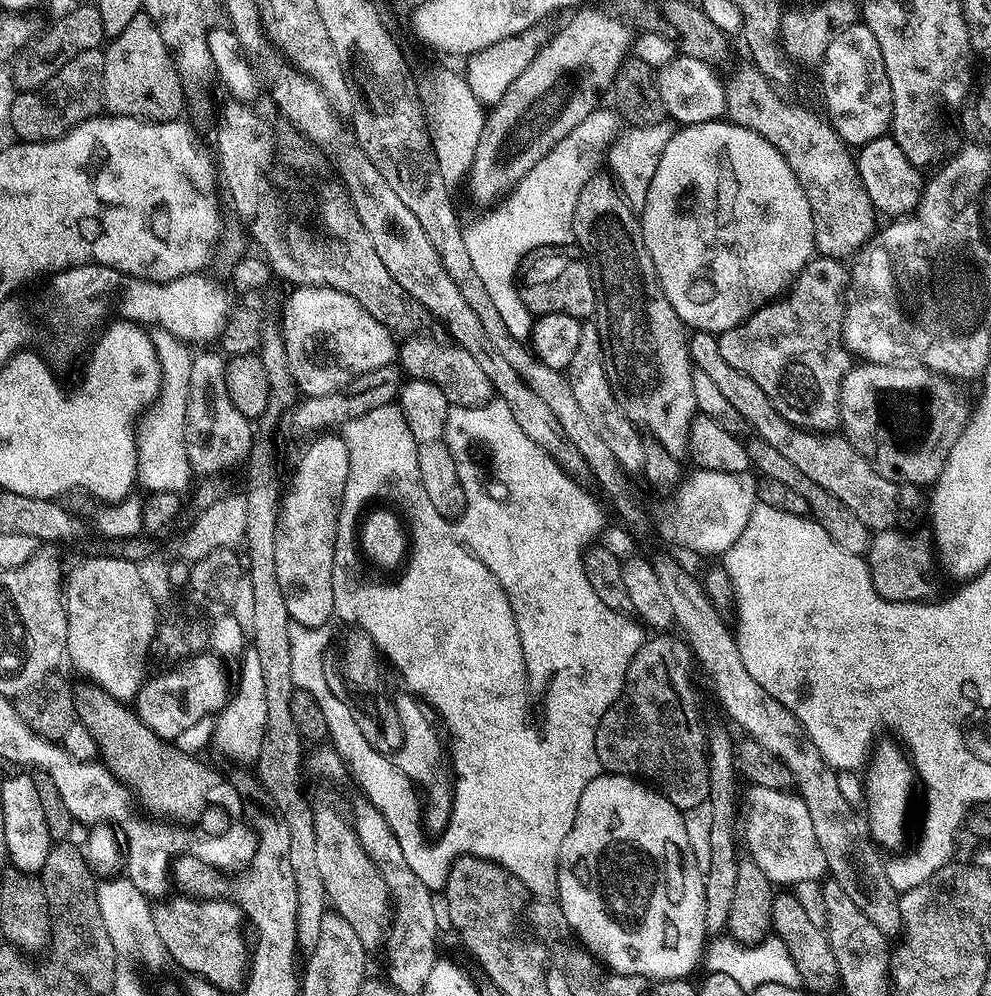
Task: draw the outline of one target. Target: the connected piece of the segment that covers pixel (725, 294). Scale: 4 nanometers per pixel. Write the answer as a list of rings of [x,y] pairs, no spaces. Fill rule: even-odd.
[[[723,119],[711,120],[705,124],[689,124],[673,131],[671,138],[666,142],[665,149],[662,150],[658,170],[652,171],[646,202],[642,202],[638,215],[642,242],[650,250],[650,262],[653,270],[658,274],[658,286],[664,288],[666,298],[674,306],[674,315],[679,320],[685,321],[689,329],[702,330],[715,337],[719,337],[723,329],[742,326],[742,322],[750,318],[761,304],[772,304],[783,296],[785,291],[791,288],[792,281],[798,278],[798,274],[806,270],[809,259],[817,255],[810,202],[806,202],[806,194],[802,186],[798,186],[798,178],[794,178],[782,154],[754,130],[746,130],[742,126],[725,122]]]

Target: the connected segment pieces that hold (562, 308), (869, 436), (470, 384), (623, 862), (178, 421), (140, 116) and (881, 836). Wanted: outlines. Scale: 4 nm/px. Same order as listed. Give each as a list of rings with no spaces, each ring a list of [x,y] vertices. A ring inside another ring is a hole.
[[[564,246],[536,248],[532,252],[536,255],[532,266],[538,266],[538,268],[532,268],[528,272],[528,276],[534,278],[534,280],[530,280],[530,284],[534,286],[530,290],[538,298],[526,296],[526,298],[530,298],[526,301],[526,306],[532,311],[533,317],[545,316],[546,314],[570,314],[575,320],[581,322],[595,317],[597,315],[596,284],[592,280],[592,268],[587,259],[584,259],[579,251],[569,251]],[[558,254],[566,255],[558,256]],[[540,266],[552,266],[552,268],[540,268]]]
[[[856,365],[849,367],[840,386],[840,424],[848,443],[889,485],[935,485],[954,442],[968,425],[970,408],[956,393],[957,385],[948,376],[919,366]]]
[[[414,338],[399,347],[398,358],[401,369],[411,379],[437,385],[451,407],[482,407],[495,397],[494,388],[481,365],[455,343],[444,344],[432,338]]]
[[[601,774],[588,783],[578,798],[578,810],[574,814],[574,826],[562,842],[558,858],[558,886],[556,896],[566,922],[572,927],[577,940],[587,948],[601,964],[611,971],[624,976],[644,976],[648,980],[683,980],[691,977],[696,964],[701,963],[706,951],[706,894],[704,893],[705,873],[700,871],[698,862],[694,862],[694,850],[690,850],[690,837],[686,835],[684,812],[674,807],[659,790],[631,776]]]
[[[157,327],[151,333],[152,350],[158,354],[160,363],[160,388],[150,407],[139,417],[135,425],[136,440],[136,484],[148,492],[183,493],[184,487],[194,479],[194,473],[186,454],[186,398],[190,398],[190,366],[194,355],[193,349],[184,341],[174,338],[166,329]]]
[[[141,11],[135,16],[122,34],[111,37],[107,41],[104,53],[104,108],[118,116],[129,116],[135,120],[149,120],[161,124],[167,120],[180,120],[185,111],[184,87],[172,58],[172,51],[162,42],[162,34],[158,34],[158,26]]]
[[[877,743],[867,761],[868,773],[864,776],[864,796],[868,799],[866,819],[872,830],[872,839],[881,849],[896,848],[904,840],[904,823],[908,820],[908,791],[914,784],[912,761],[899,743]]]

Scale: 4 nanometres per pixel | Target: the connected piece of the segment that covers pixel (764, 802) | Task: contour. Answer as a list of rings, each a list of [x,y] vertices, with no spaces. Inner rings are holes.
[[[752,786],[743,793],[742,844],[748,847],[747,859],[754,861],[776,886],[819,881],[828,870],[826,854],[822,854],[818,838],[814,838],[810,810],[806,810],[806,802],[792,790]]]

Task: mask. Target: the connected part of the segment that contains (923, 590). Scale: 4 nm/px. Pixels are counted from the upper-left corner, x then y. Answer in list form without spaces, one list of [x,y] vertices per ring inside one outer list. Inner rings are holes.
[[[880,530],[869,539],[866,559],[874,590],[883,600],[894,602],[924,602],[929,599],[936,584],[937,565],[934,563],[934,545],[927,535],[911,536],[908,530]]]

